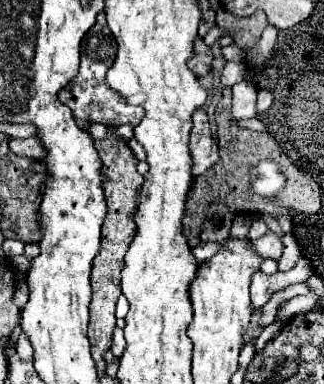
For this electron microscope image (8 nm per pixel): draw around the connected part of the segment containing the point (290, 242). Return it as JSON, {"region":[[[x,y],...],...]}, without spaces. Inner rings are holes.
{"region":[[[292,233],[284,235],[282,242],[284,249],[282,257],[278,259],[278,269],[280,271],[288,271],[288,269],[292,269],[298,263],[298,259],[302,257],[302,253],[300,253],[300,245],[298,245],[298,241],[296,241],[296,237]]]}

